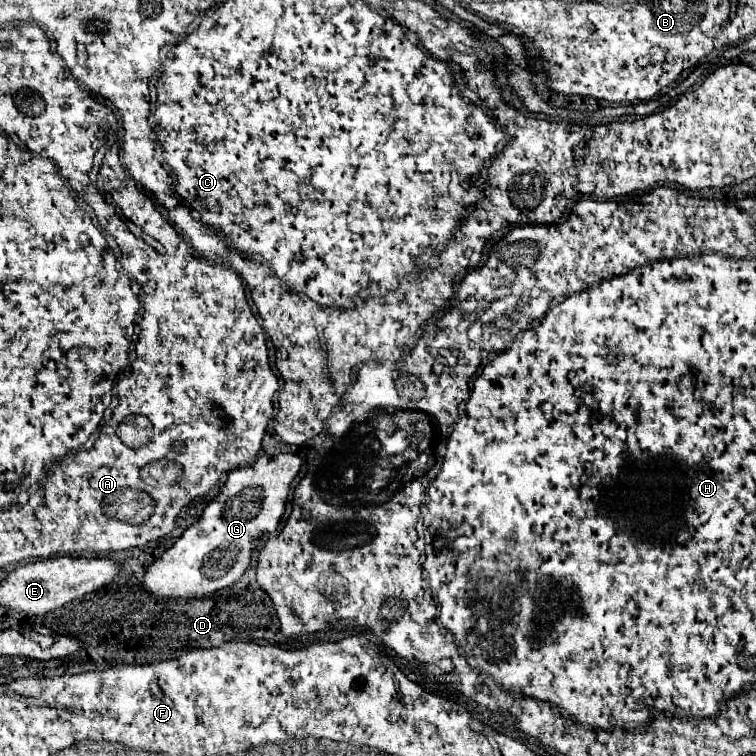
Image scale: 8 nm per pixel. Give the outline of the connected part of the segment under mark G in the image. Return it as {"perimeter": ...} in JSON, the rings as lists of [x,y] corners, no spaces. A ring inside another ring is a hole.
{"perimeter":[[[296,454],[260,456],[252,466],[228,474],[216,498],[208,502],[202,516],[154,564],[148,566],[142,588],[156,598],[202,598],[232,586],[250,566],[252,552],[264,536],[278,530],[284,514],[288,488],[302,460]]]}

